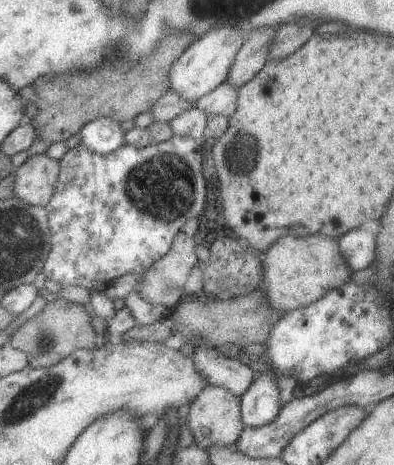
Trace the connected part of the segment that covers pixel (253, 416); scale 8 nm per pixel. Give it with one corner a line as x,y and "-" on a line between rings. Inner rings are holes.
267,371
253,374
253,382
240,395
240,415
245,427
260,427
280,411
280,394
275,377

